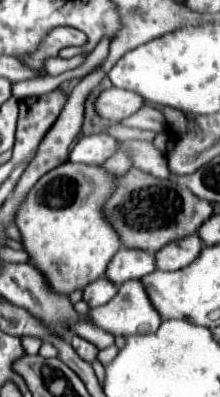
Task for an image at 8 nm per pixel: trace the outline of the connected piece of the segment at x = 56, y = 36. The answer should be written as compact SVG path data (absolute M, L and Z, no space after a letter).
M58 26L54 30L48 32L48 36L38 44L38 48L30 54L24 56L16 56L24 66L32 68L34 72L38 72L38 76L46 76L46 66L44 62L48 58L58 56L58 52L66 46L82 46L86 42L86 36L76 30L76 28L66 28L66 26Z

